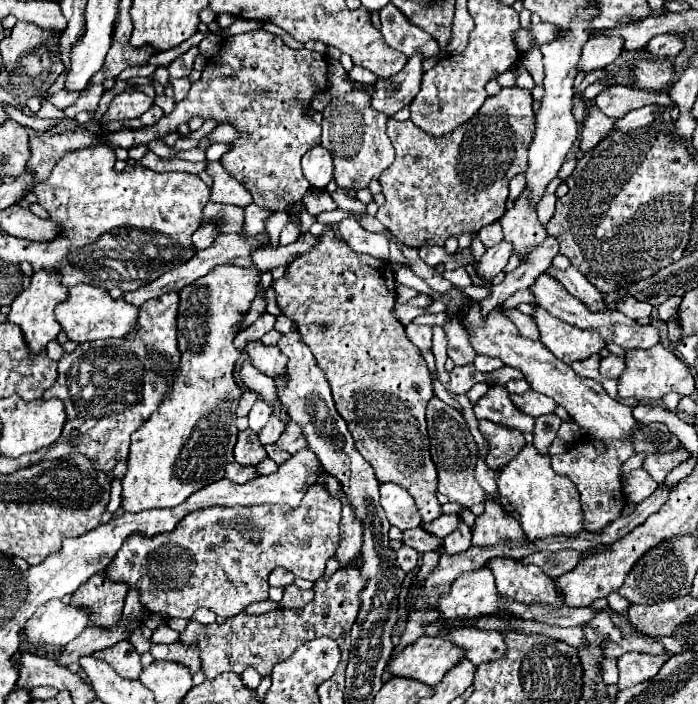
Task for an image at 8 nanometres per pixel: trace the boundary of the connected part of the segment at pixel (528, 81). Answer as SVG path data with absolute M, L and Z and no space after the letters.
M516 63L516 67L514 67L512 71L514 71L514 75L516 75L516 85L518 85L518 87L524 87L524 89L532 89L532 87L534 87L532 75L522 67L522 63Z

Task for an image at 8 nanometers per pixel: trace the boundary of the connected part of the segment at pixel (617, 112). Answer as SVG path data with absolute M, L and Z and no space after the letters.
M616 85L616 87L602 91L594 99L594 103L604 115L608 115L612 119L624 117L632 109L640 109L640 107L652 105L652 103L660 103L667 108L675 105L666 91L654 91L652 93L652 91L642 91L642 89L628 87L628 85Z

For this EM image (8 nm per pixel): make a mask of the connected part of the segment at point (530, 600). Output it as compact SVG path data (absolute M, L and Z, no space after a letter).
M496 557L490 559L490 571L496 577L496 589L502 597L512 597L524 605L564 607L562 593L556 589L554 579L536 565L522 565L508 557Z

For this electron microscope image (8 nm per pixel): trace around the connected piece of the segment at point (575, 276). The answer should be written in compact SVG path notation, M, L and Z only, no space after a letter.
M548 267L546 271L548 275L552 275L556 281L560 281L568 293L572 293L576 299L584 301L584 305L588 305L588 309L592 311L600 311L600 309L608 309L602 293L574 267L568 267L566 271L558 271L554 267Z

